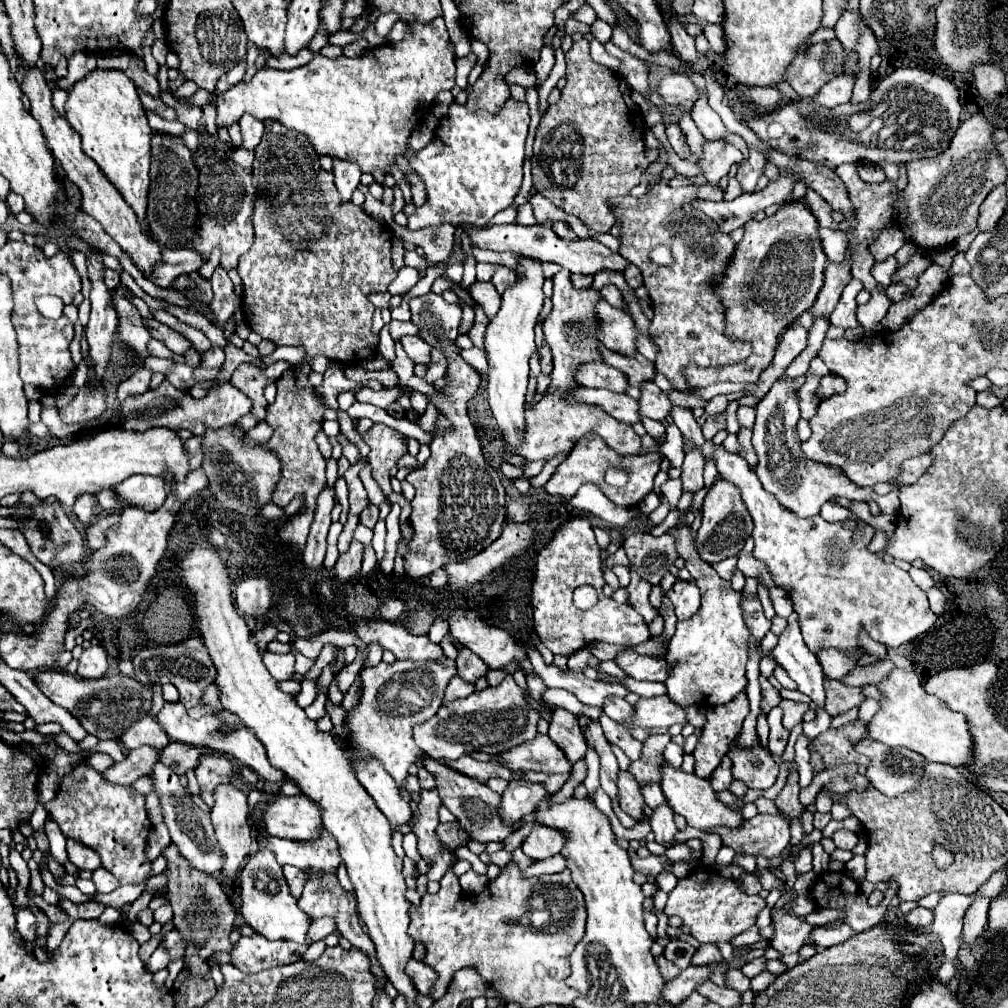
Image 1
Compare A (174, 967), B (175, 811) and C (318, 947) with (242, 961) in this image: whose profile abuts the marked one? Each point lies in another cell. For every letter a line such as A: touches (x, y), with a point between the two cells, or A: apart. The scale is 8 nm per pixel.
A: apart
B: apart
C: touches (304, 952)

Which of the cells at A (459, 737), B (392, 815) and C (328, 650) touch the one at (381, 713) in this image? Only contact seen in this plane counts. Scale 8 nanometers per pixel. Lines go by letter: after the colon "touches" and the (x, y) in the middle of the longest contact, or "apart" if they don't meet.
A: touches (418, 724)
B: touches (388, 773)
C: apart

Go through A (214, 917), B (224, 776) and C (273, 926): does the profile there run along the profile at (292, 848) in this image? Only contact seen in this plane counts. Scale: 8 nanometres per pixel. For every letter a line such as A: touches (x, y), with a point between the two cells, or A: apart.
A: apart
B: apart
C: touches (274, 855)

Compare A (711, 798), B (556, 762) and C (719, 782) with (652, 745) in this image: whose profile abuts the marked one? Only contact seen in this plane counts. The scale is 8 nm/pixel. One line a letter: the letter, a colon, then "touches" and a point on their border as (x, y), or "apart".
A: touches (661, 772)
B: apart
C: apart

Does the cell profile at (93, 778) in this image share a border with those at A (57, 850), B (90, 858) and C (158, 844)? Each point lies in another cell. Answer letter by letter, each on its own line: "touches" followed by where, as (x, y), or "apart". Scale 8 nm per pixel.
A: touches (57, 827)
B: touches (88, 847)
C: touches (146, 845)

